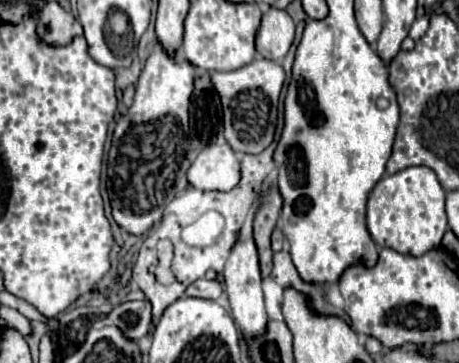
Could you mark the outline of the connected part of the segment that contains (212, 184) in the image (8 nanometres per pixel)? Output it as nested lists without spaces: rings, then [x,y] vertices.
[[[228,144],[206,146],[188,168],[188,182],[198,190],[230,190],[240,180],[240,160]]]

